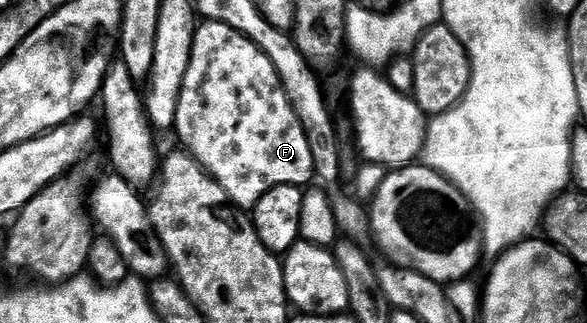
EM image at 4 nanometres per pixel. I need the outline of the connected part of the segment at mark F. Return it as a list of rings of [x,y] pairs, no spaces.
[[[206,19],[199,24],[198,30],[194,32],[192,59],[188,63],[188,75],[184,75],[184,87],[180,91],[180,103],[176,107],[176,123],[174,124],[173,132],[175,134],[178,133],[179,139],[182,140],[181,148],[189,153],[209,173],[213,181],[220,183],[220,187],[224,187],[226,194],[243,211],[253,210],[254,204],[260,199],[260,195],[272,191],[272,187],[280,187],[281,185],[306,187],[309,186],[309,181],[313,182],[315,180],[314,168],[312,167],[312,152],[309,151],[308,138],[305,135],[304,127],[301,126],[300,119],[297,118],[296,111],[293,110],[292,103],[289,102],[288,95],[285,94],[285,89],[281,85],[280,75],[277,74],[272,59],[252,39],[246,37],[240,31],[234,30],[228,23]]]

